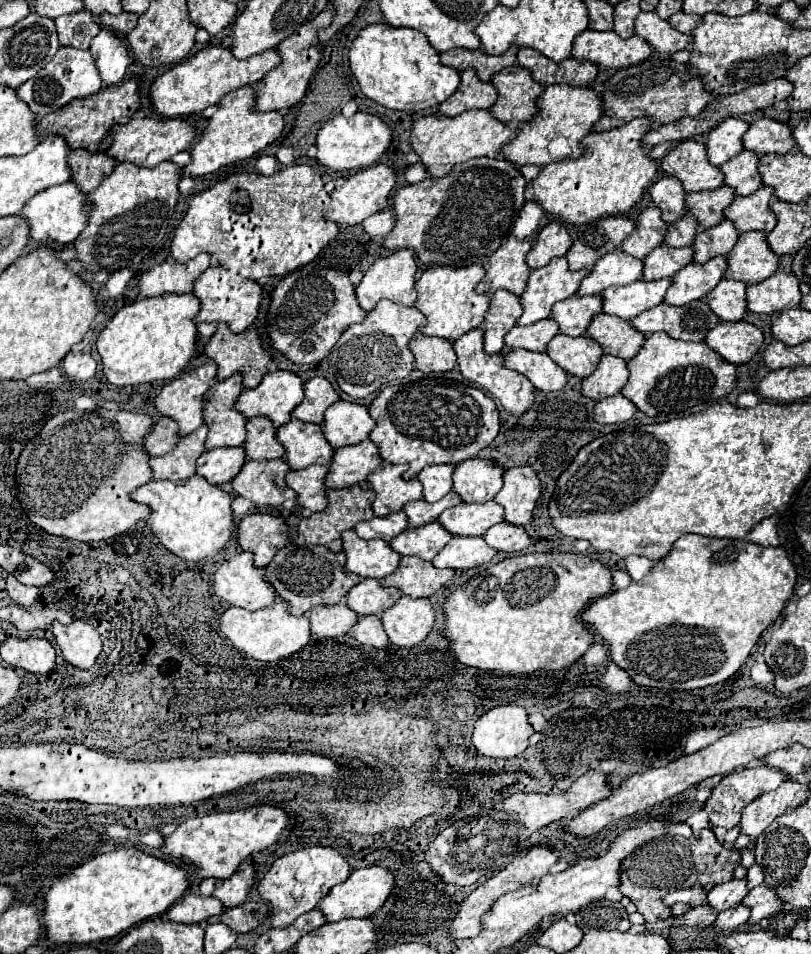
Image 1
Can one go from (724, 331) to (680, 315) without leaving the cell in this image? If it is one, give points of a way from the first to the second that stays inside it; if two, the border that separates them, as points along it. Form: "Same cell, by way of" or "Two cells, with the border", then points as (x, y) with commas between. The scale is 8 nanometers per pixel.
Two cells, with the border (705, 341), (705, 336), (707, 335), (707, 332), (709, 332), (710, 329), (715, 328), (715, 326), (717, 326), (717, 324), (720, 321)

